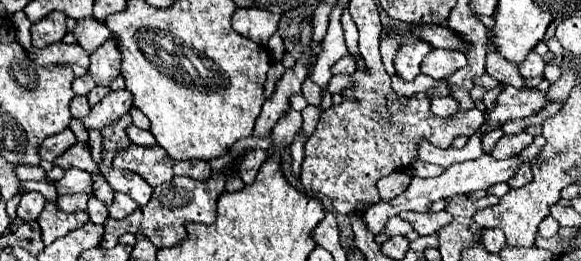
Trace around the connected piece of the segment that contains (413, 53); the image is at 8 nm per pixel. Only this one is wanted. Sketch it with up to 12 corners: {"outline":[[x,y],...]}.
{"outline":[[422,39],[402,45],[396,53],[396,73],[412,81],[422,59],[432,51]]}

